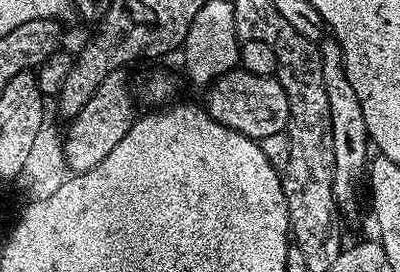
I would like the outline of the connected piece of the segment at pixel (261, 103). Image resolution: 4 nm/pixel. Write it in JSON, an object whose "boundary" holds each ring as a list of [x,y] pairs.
{"boundary":[[[234,69],[221,78],[214,79],[206,91],[209,92],[203,100],[205,112],[219,121],[219,125],[227,125],[227,129],[235,129],[249,139],[260,141],[288,128],[287,93],[275,77]]]}

